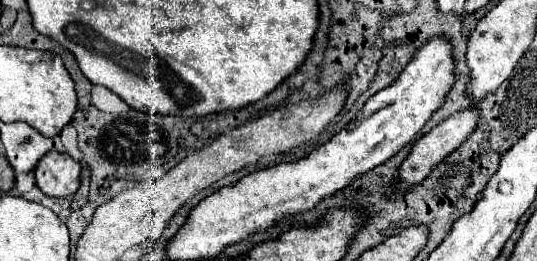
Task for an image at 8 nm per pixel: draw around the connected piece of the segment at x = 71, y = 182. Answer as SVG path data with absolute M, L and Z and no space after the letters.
M49 152L39 160L35 180L43 194L71 198L81 182L81 164L61 152Z

